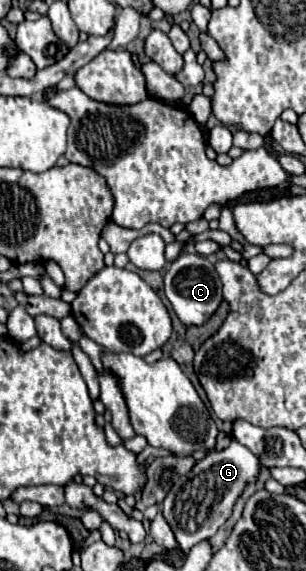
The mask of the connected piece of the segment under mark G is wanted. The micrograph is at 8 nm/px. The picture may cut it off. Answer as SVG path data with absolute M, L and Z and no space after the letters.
M231 441L225 449L207 451L203 459L199 459L193 469L179 477L165 501L161 503L161 511L169 527L173 529L179 547L187 553L193 545L203 539L209 539L217 533L217 529L231 517L237 499L243 495L247 485L255 483L261 471L261 461L239 441Z

